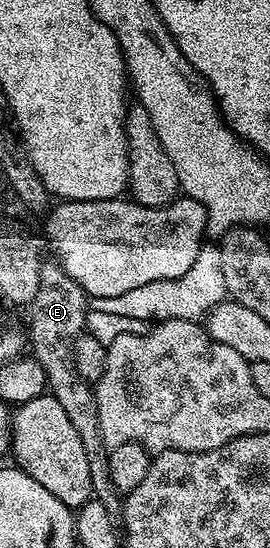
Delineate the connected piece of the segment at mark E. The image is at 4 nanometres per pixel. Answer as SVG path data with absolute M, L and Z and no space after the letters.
M53 264L47 272L39 276L39 288L35 296L27 303L29 310L29 330L27 342L31 347L31 356L45 373L48 393L52 394L71 424L75 424L75 432L79 432L79 440L83 440L83 452L87 452L87 468L91 468L91 484L93 498L107 508L114 516L123 510L123 498L111 484L111 472L108 468L109 456L107 447L101 443L99 436L99 412L95 390L84 378L78 376L73 368L73 342L85 330L85 316L90 311L90 299L83 287L75 284L71 276L67 276L60 266Z

